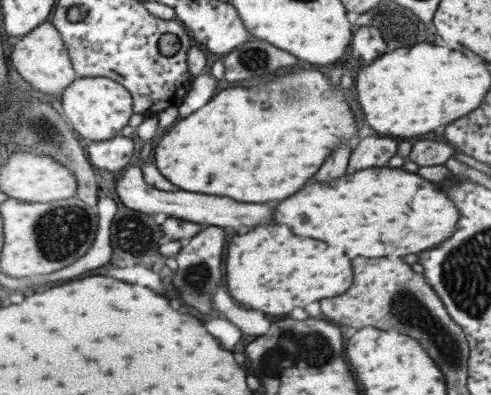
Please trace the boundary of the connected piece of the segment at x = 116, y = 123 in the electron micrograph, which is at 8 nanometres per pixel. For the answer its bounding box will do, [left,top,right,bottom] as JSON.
[58,77,135,142]

